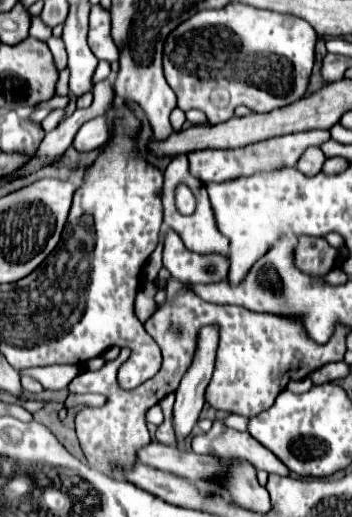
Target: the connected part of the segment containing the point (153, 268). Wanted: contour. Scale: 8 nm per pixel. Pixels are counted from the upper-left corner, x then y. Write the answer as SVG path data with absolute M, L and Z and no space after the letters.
M159 241L157 249L151 253L149 263L147 263L147 267L145 267L145 281L153 281L155 275L159 273L159 269L163 267L163 263L161 263L161 255L163 255L163 243Z

